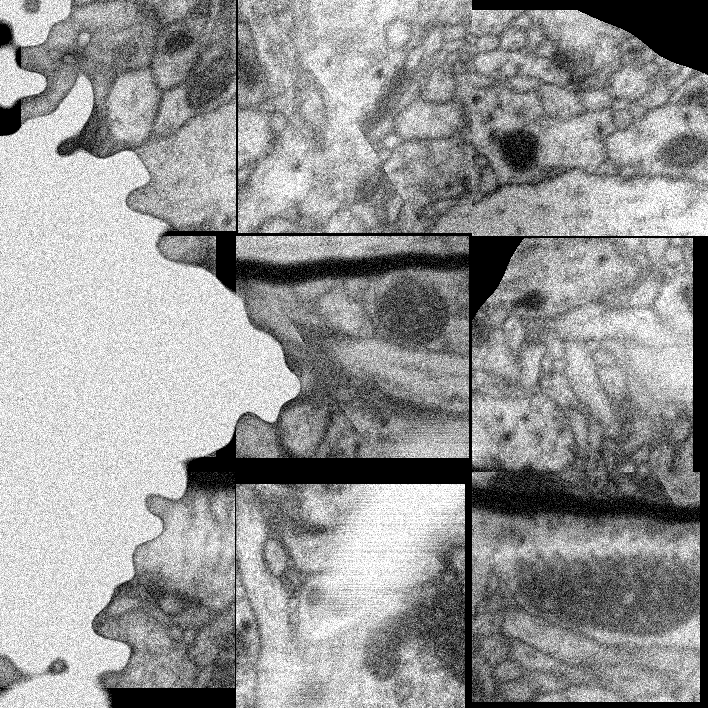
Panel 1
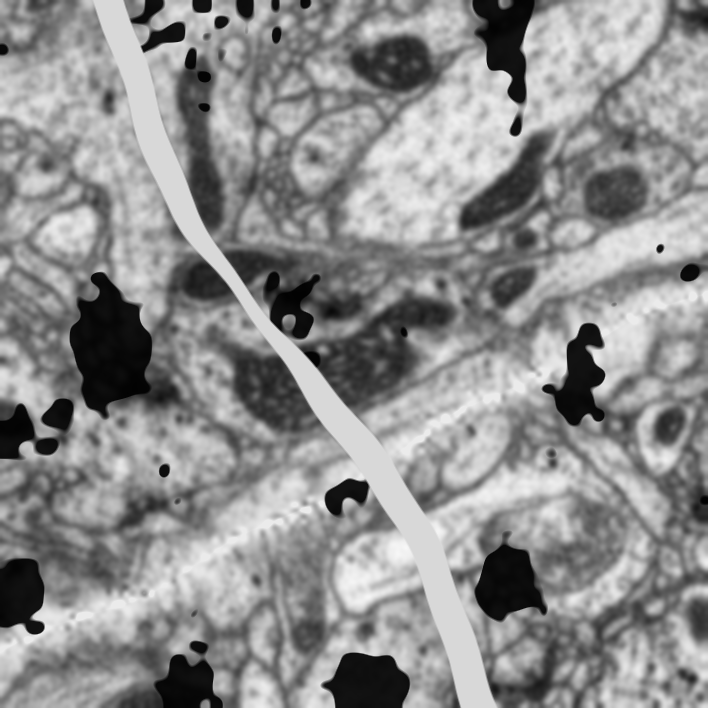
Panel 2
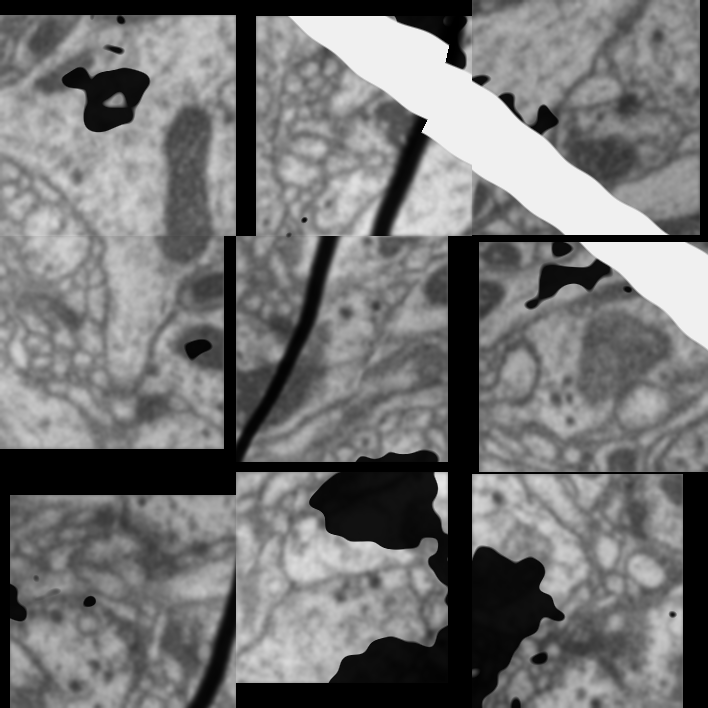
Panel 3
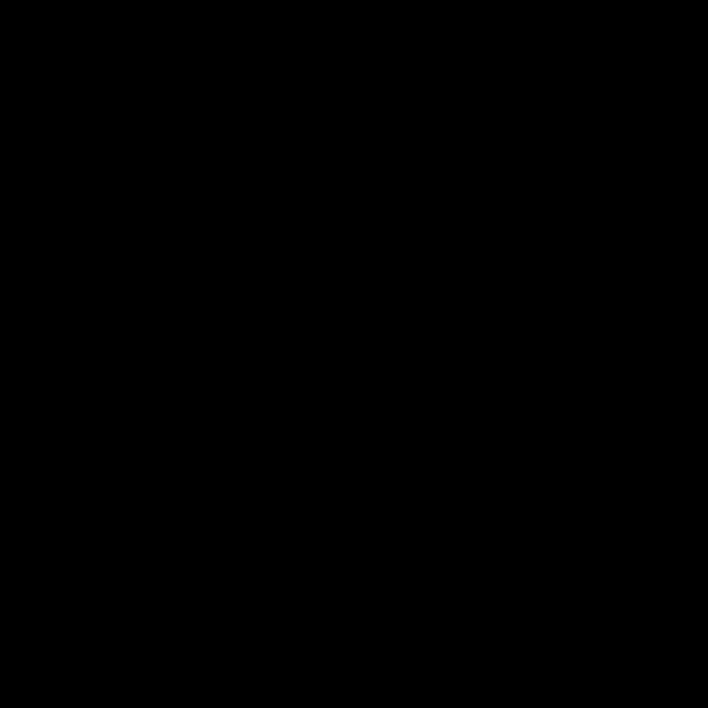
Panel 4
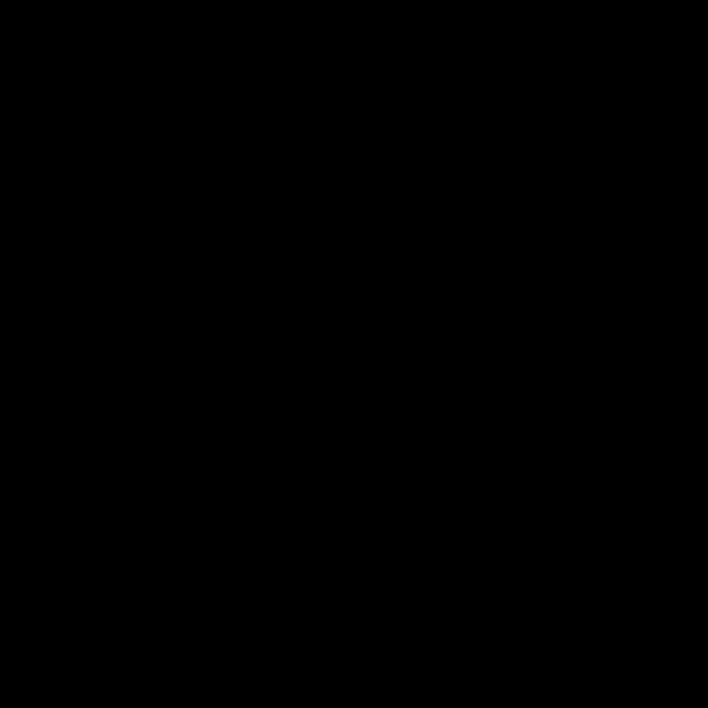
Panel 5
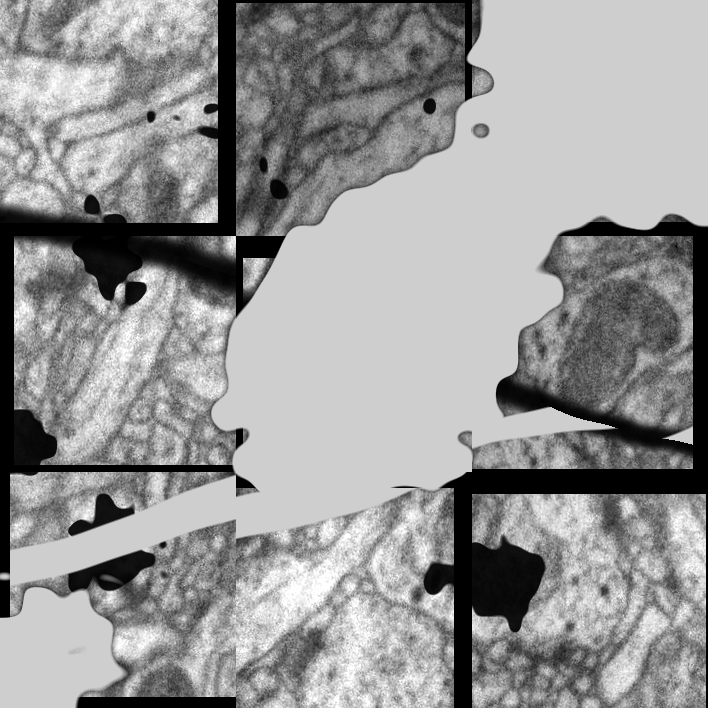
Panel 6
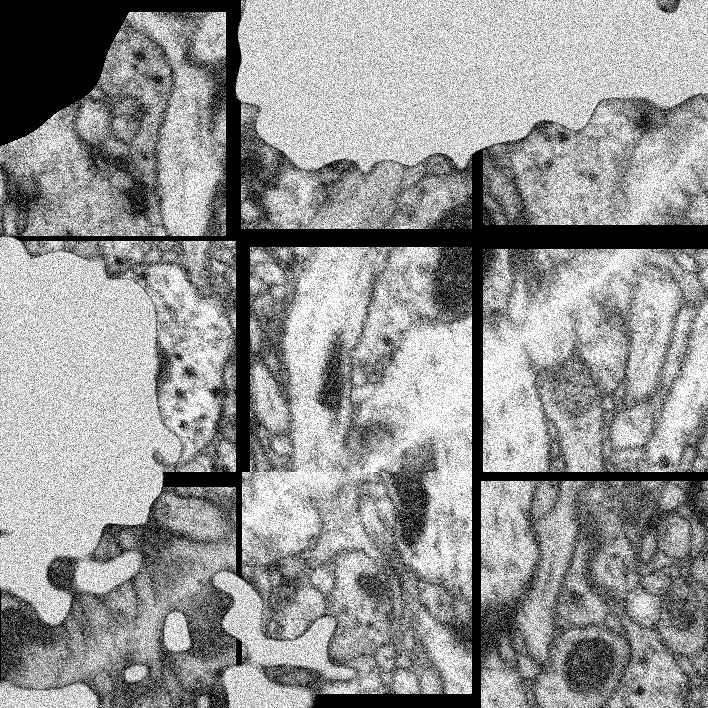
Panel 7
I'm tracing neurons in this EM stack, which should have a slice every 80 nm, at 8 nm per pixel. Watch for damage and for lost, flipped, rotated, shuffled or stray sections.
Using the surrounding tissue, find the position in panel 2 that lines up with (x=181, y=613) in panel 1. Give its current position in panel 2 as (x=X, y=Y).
(x=200, y=509)

